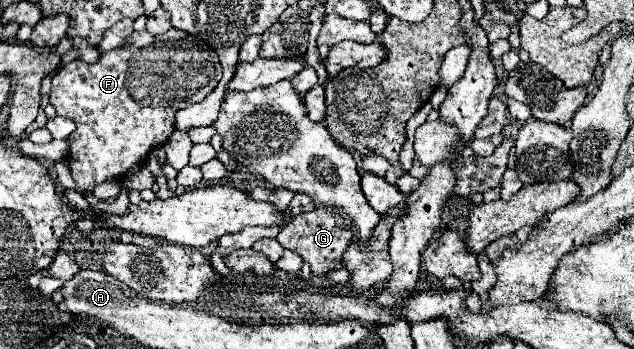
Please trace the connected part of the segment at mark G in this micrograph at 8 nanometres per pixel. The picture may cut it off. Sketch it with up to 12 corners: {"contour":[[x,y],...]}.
{"contour":[[317,206],[277,236],[315,276],[339,270],[353,226]]}

